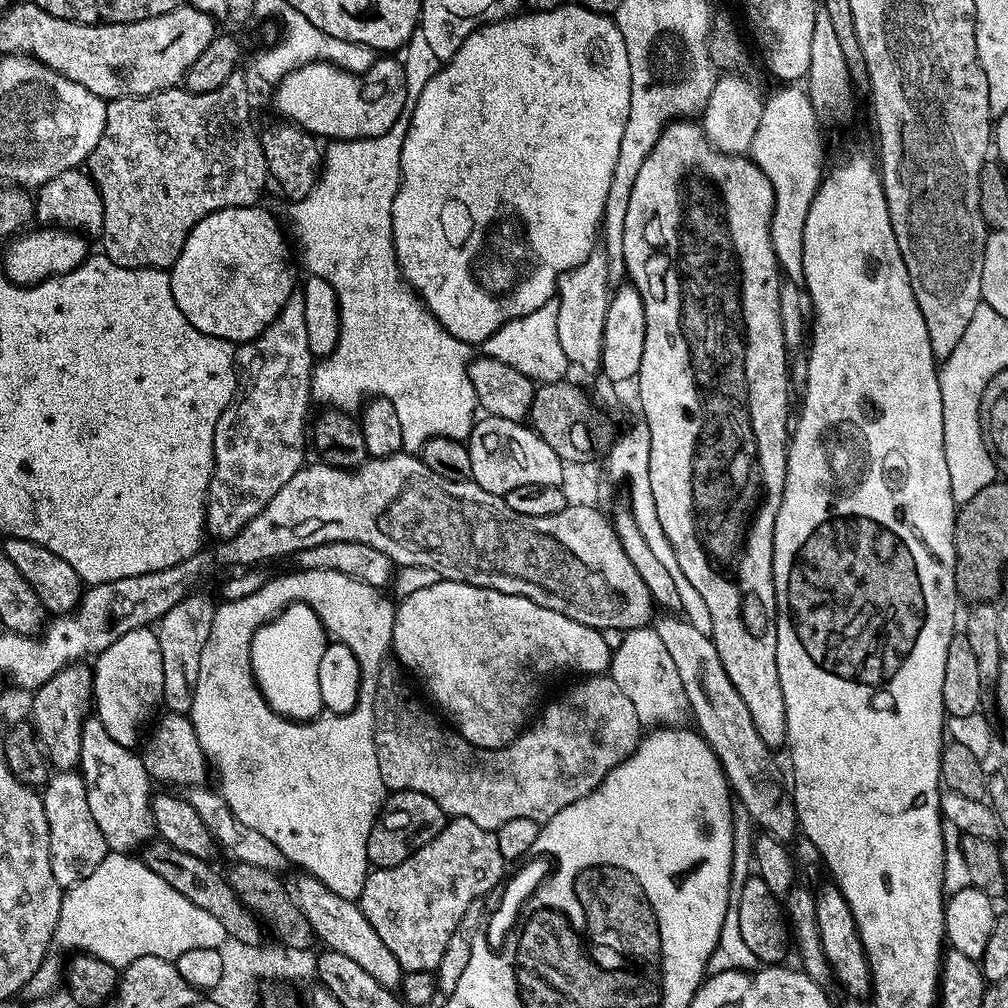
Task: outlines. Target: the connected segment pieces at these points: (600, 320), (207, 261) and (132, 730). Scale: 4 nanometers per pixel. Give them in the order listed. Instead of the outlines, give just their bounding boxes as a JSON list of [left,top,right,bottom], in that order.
[[557,248,611,378],[170,206,297,346],[93,627,163,749]]

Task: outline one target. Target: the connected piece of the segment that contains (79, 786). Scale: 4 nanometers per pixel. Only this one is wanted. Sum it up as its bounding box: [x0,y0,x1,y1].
[42,770,110,890]

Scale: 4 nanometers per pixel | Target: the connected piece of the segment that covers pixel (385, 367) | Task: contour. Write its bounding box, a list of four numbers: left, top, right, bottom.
[288,123,478,438]

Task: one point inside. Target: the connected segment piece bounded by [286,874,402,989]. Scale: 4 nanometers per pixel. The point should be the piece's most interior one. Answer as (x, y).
(340, 924)

